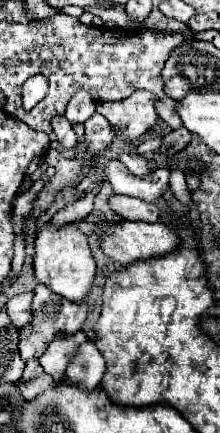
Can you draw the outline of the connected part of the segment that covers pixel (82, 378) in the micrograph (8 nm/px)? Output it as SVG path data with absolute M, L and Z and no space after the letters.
M88 341L78 349L76 357L66 369L66 381L68 385L74 385L78 389L96 391L104 371L106 371L106 363L102 353L96 349L92 341Z

